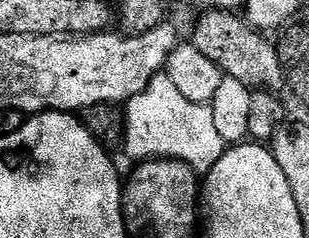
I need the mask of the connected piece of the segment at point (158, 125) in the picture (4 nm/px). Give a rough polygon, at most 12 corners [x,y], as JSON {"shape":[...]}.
{"shape":[[165,74],[127,101],[131,162],[211,172],[225,151],[206,104]]}

